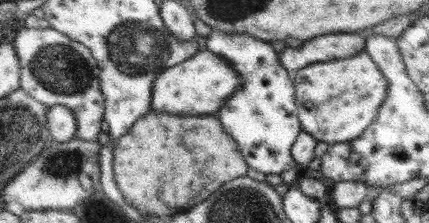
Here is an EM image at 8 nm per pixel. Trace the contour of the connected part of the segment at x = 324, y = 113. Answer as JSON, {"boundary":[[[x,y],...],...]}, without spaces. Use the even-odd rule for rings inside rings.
{"boundary":[[[365,51],[344,59],[306,65],[295,72],[292,83],[301,129],[317,142],[329,145],[356,139],[374,121],[388,93],[388,80]],[[306,101],[313,103],[312,109],[304,108]]]}

